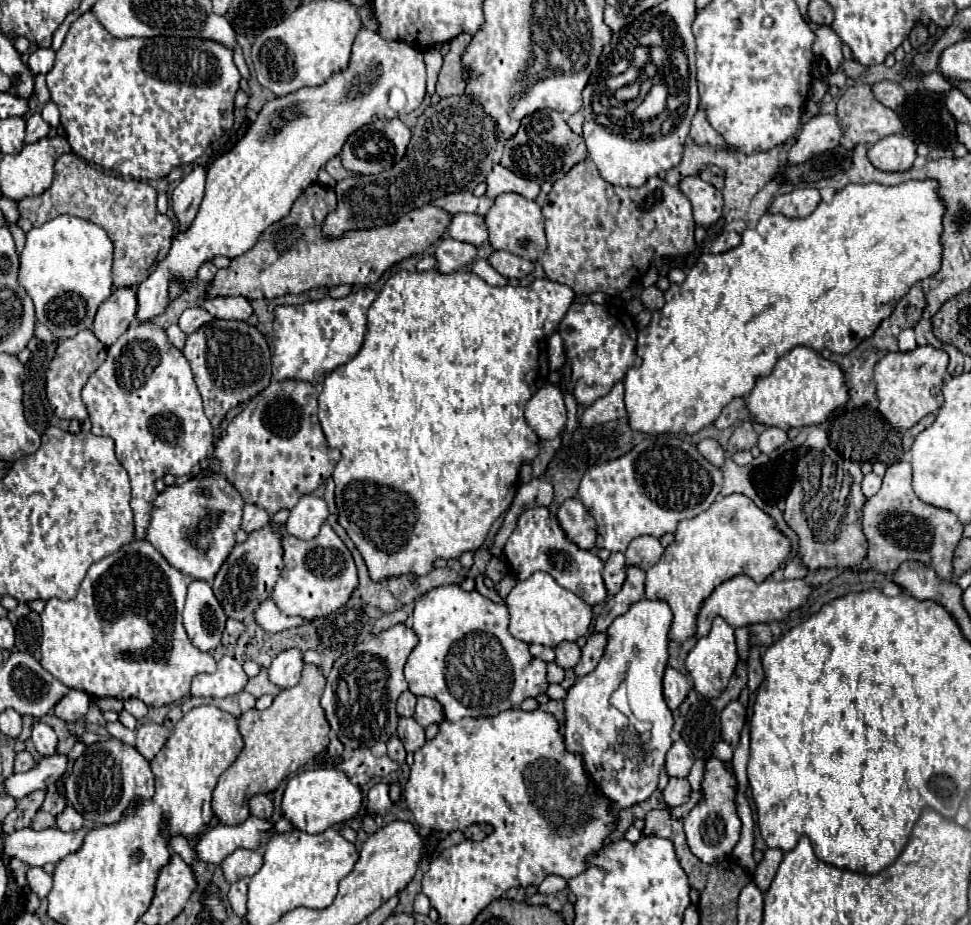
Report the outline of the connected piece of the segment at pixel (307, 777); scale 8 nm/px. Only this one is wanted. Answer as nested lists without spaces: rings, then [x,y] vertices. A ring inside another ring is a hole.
[[[314,769],[314,771],[302,771],[302,773],[294,775],[288,781],[284,799],[282,799],[284,817],[290,819],[296,829],[306,831],[306,833],[322,833],[336,823],[344,823],[350,817],[354,817],[360,811],[360,807],[362,807],[362,789],[358,785],[354,785],[348,775],[344,775],[342,771],[336,771],[336,769]]]

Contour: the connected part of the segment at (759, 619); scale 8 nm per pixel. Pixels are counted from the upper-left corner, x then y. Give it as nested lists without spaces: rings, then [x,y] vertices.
[[[738,575],[728,581],[724,581],[720,587],[712,591],[712,595],[704,601],[700,613],[698,613],[698,637],[706,635],[710,631],[712,619],[716,615],[724,617],[724,621],[732,627],[744,627],[744,625],[754,625],[754,623],[772,623],[772,621],[782,621],[786,619],[794,609],[800,609],[810,593],[814,591],[814,585],[810,585],[806,579],[794,579],[794,581],[762,581],[754,583],[748,575]]]

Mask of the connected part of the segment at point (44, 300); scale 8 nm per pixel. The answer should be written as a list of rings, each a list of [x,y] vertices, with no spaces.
[[[60,215],[26,233],[18,283],[32,297],[38,321],[44,323],[54,337],[68,339],[92,327],[96,309],[114,291],[112,259],[114,245],[108,233],[100,225],[80,217]]]

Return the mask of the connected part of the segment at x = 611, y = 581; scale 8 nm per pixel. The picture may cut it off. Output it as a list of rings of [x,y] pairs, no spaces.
[[[612,553],[608,557],[608,561],[604,563],[604,571],[602,571],[608,595],[616,595],[626,579],[626,559],[622,553]]]

